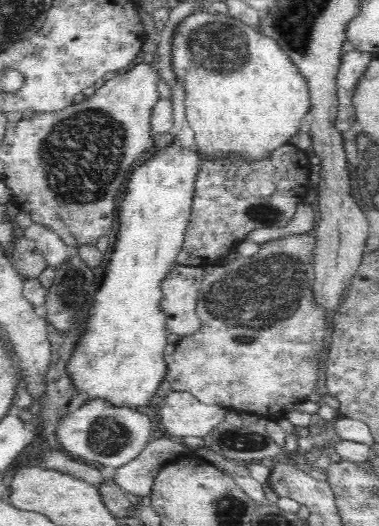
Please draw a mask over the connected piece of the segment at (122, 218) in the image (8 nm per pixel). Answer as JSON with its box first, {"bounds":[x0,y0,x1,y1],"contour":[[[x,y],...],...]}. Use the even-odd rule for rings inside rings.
{"bounds":[66,145,201,409],"contour":[[[171,145],[161,149],[148,161],[144,161],[136,171],[132,171],[132,177],[127,181],[126,195],[117,207],[120,227],[116,235],[116,246],[108,265],[98,272],[101,284],[95,293],[87,322],[81,327],[81,334],[66,364],[66,372],[78,395],[86,393],[88,397],[106,398],[112,404],[125,404],[136,409],[147,405],[164,381],[167,373],[164,347],[168,344],[168,333],[161,306],[161,284],[178,264],[176,259],[189,227],[195,179],[200,172],[201,161],[198,149],[192,151]]]}

